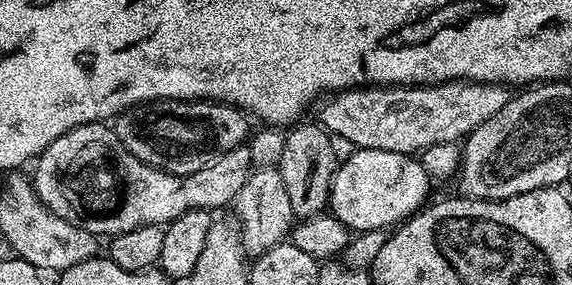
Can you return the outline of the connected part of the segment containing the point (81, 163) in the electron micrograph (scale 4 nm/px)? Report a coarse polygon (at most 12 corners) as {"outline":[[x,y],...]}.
{"outline":[[113,125],[52,140],[32,181],[56,216],[113,236],[229,207],[250,148],[191,174],[132,156]]}

